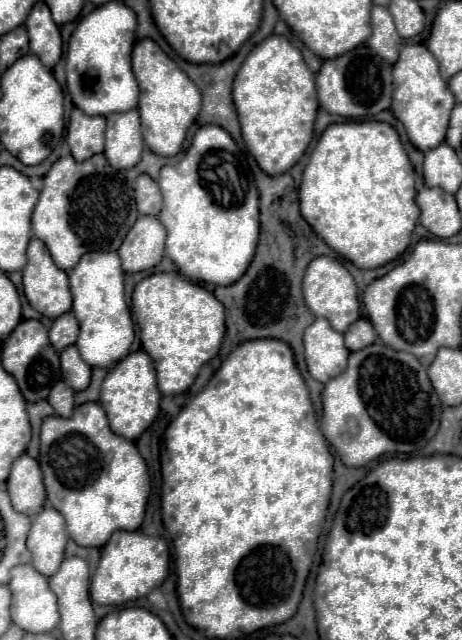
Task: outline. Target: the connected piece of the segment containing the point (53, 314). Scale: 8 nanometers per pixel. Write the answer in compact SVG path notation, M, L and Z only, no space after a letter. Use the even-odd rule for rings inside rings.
M40 239L30 241L28 263L22 275L26 299L38 313L48 319L56 319L70 311L72 293L68 287L68 275L64 269L54 265Z

